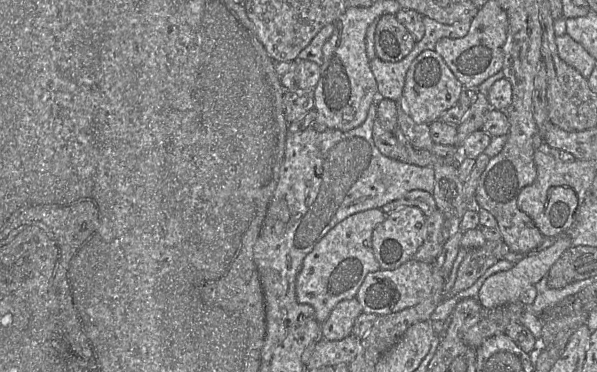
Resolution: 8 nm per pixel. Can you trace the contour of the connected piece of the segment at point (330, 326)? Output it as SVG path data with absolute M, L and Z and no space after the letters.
M356 298L340 301L322 324L322 337L329 341L337 341L351 335L354 323L362 312Z

